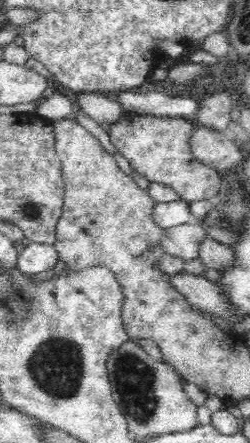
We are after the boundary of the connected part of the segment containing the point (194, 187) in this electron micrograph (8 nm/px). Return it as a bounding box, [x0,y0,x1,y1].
[109,114,223,200]

